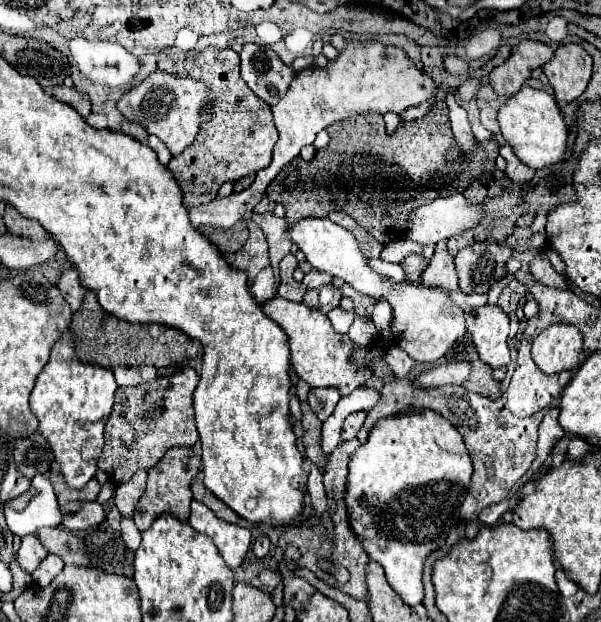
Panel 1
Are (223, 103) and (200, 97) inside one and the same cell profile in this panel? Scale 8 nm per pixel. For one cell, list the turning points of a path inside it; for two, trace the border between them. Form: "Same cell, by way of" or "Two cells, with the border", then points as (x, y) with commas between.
Two cells, with the border (169, 73), (203, 81), (213, 91), (213, 101), (210, 106), (207, 106), (207, 110), (203, 114), (201, 133), (198, 133), (196, 137)

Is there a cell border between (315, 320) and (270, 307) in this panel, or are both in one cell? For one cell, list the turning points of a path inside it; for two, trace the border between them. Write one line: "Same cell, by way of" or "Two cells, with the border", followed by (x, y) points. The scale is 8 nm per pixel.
Same cell, by way of (292, 324)

